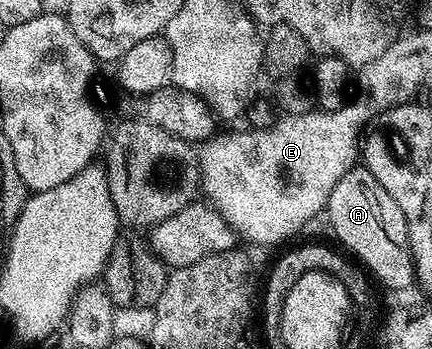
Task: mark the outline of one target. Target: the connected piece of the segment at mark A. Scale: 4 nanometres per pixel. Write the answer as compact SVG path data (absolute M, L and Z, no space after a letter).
M355 168L340 176L336 188L332 188L332 196L326 202L325 213L330 214L330 226L335 236L375 279L378 277L390 290L415 285L414 256L410 251L404 212L400 210L400 204L396 204L396 200L380 188L380 180L376 180L372 172Z

